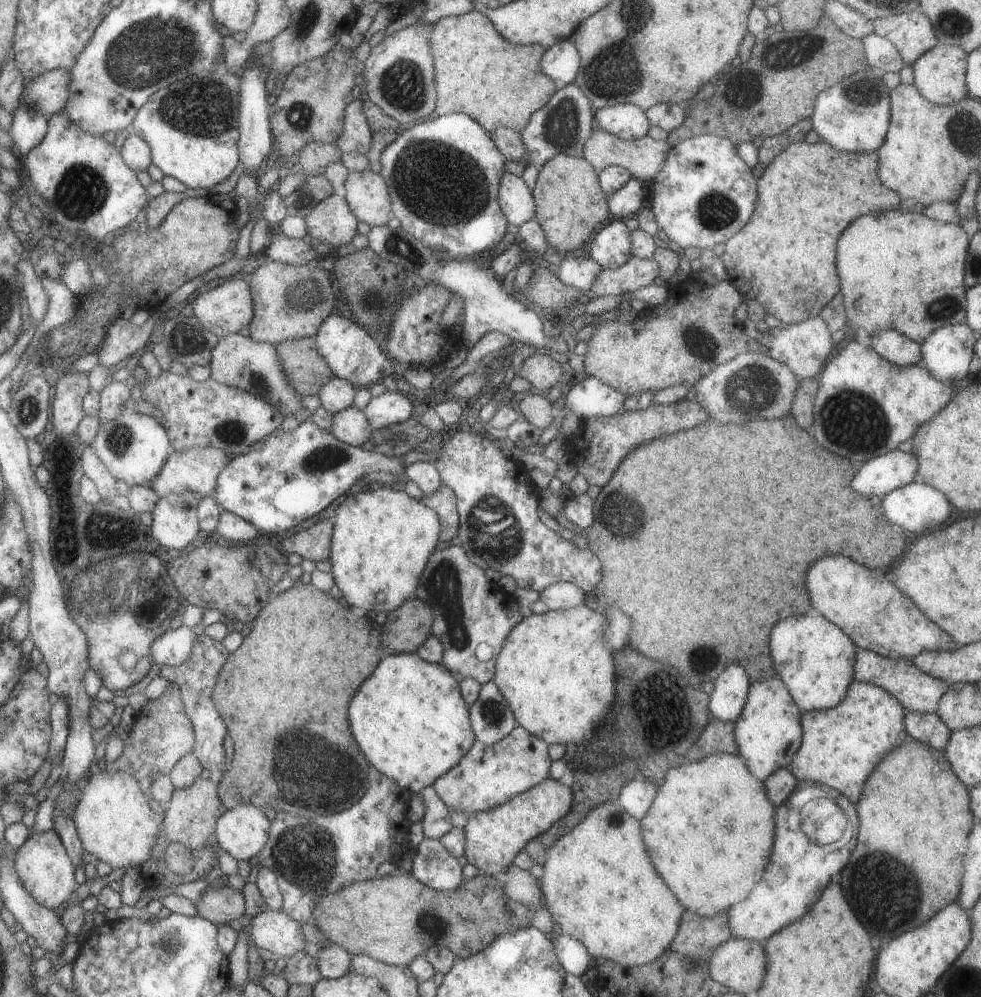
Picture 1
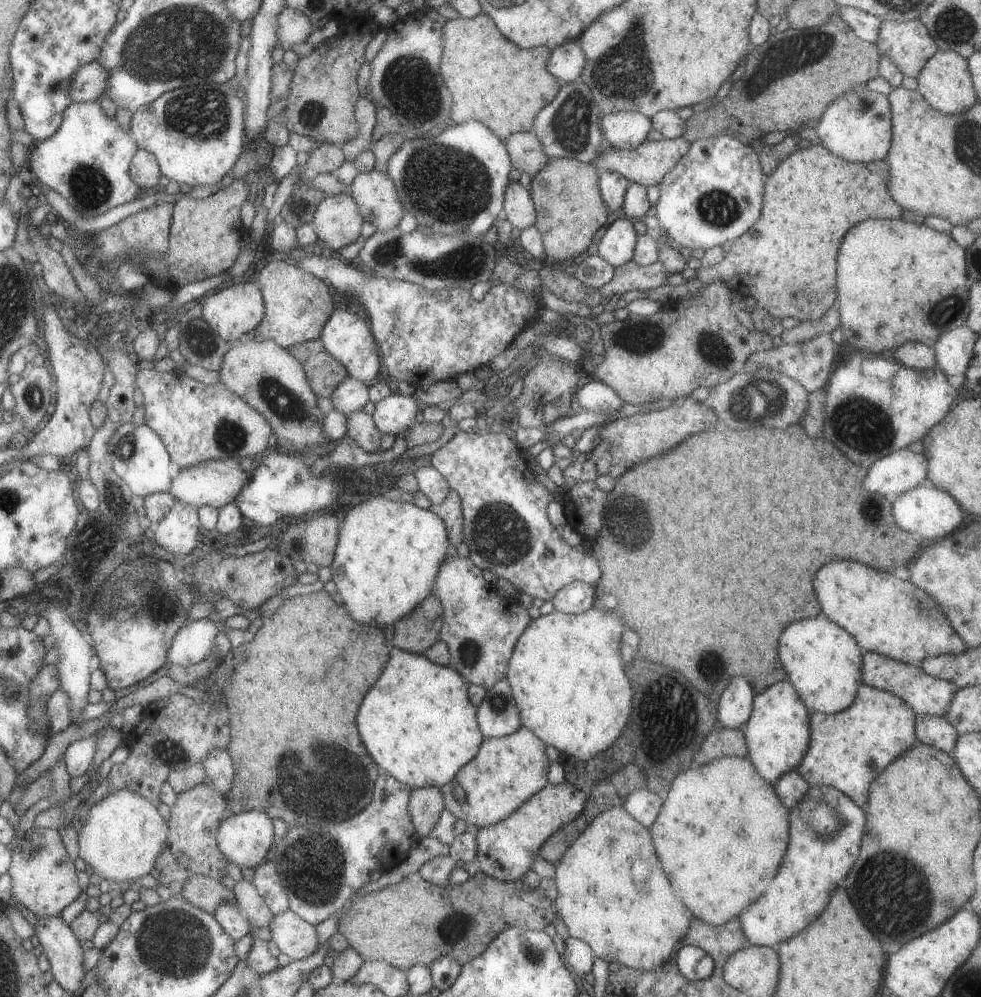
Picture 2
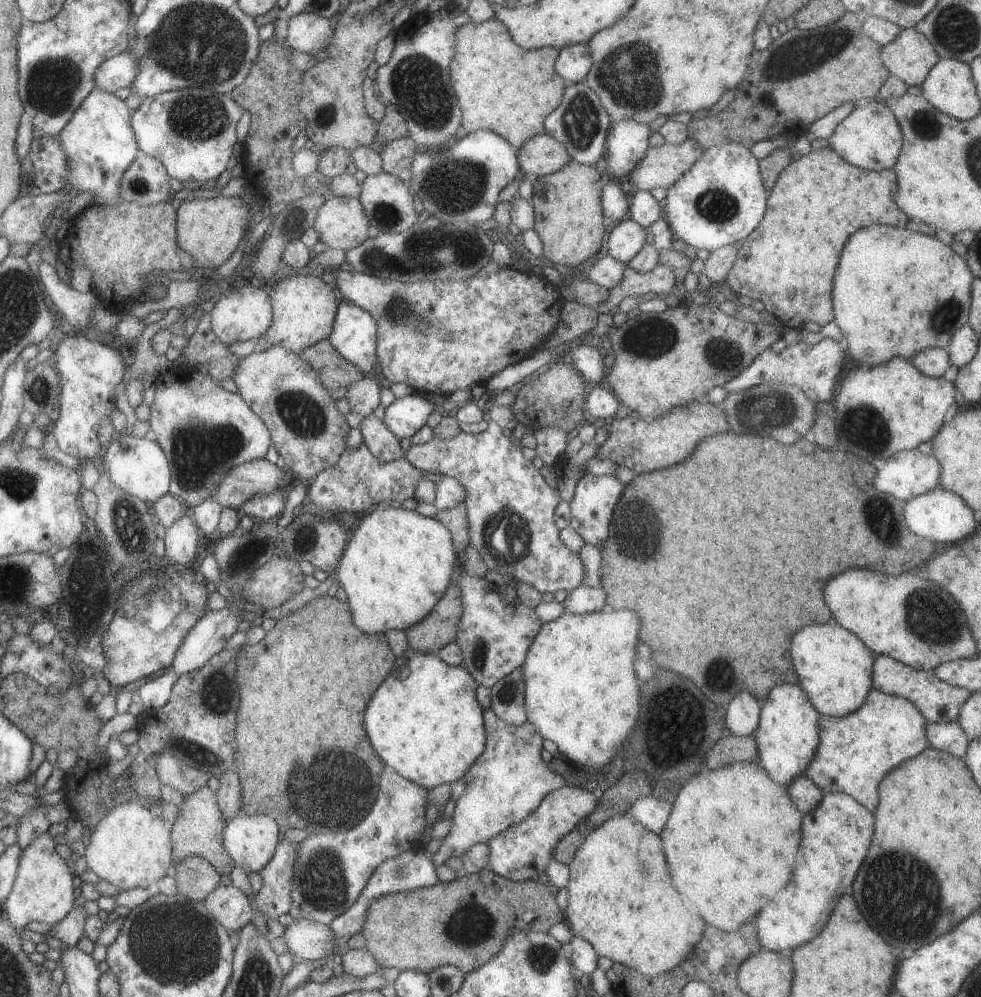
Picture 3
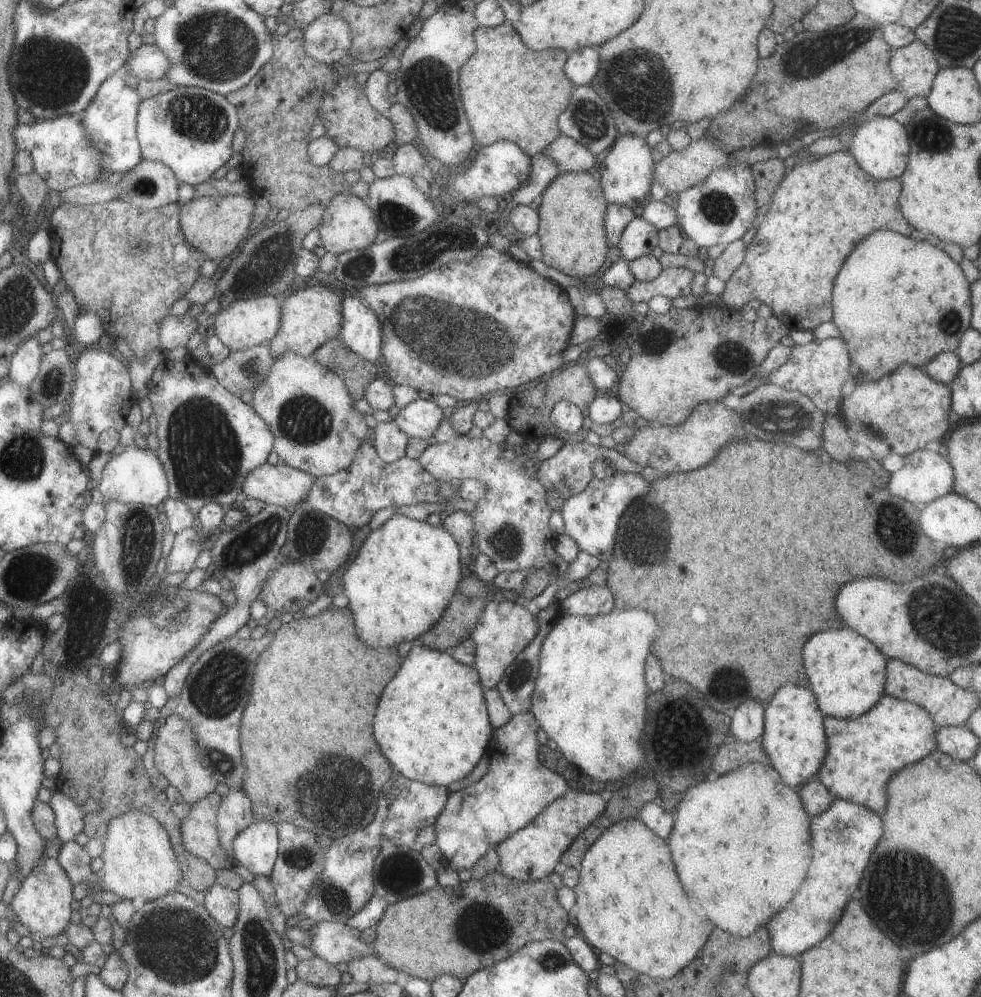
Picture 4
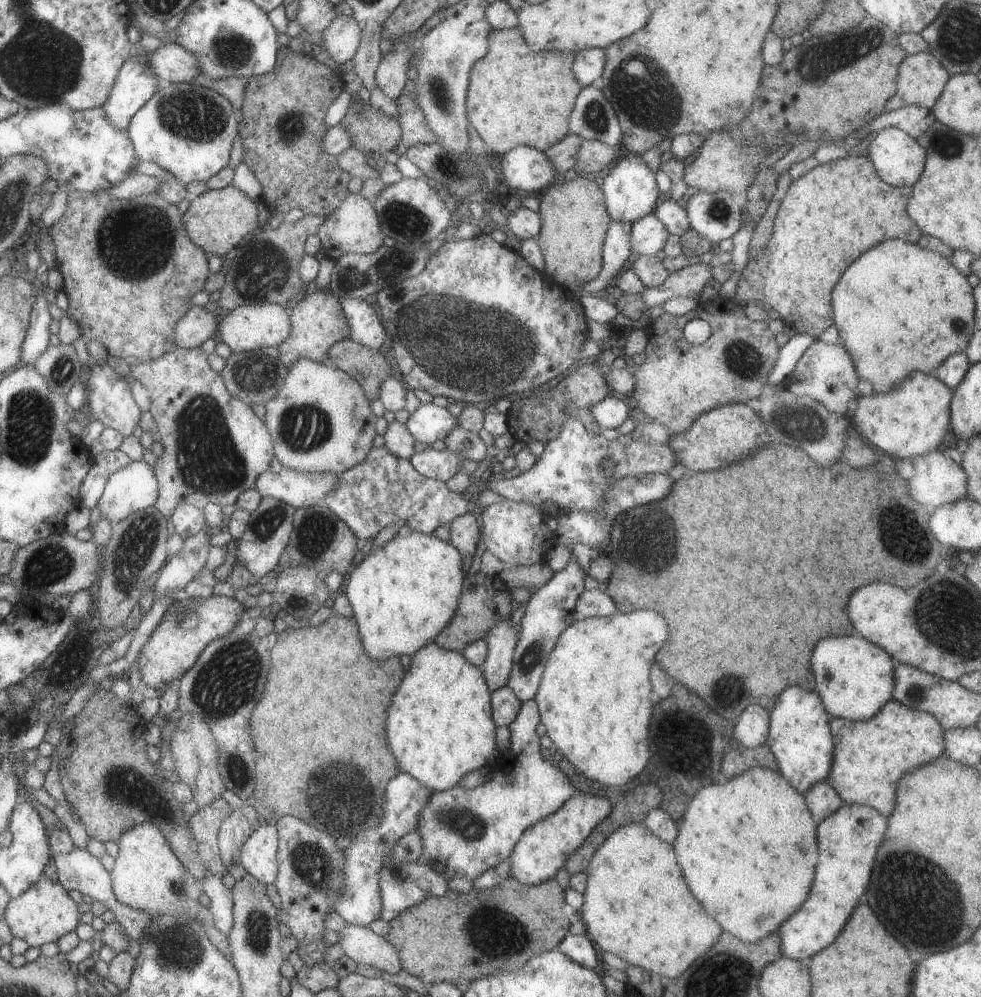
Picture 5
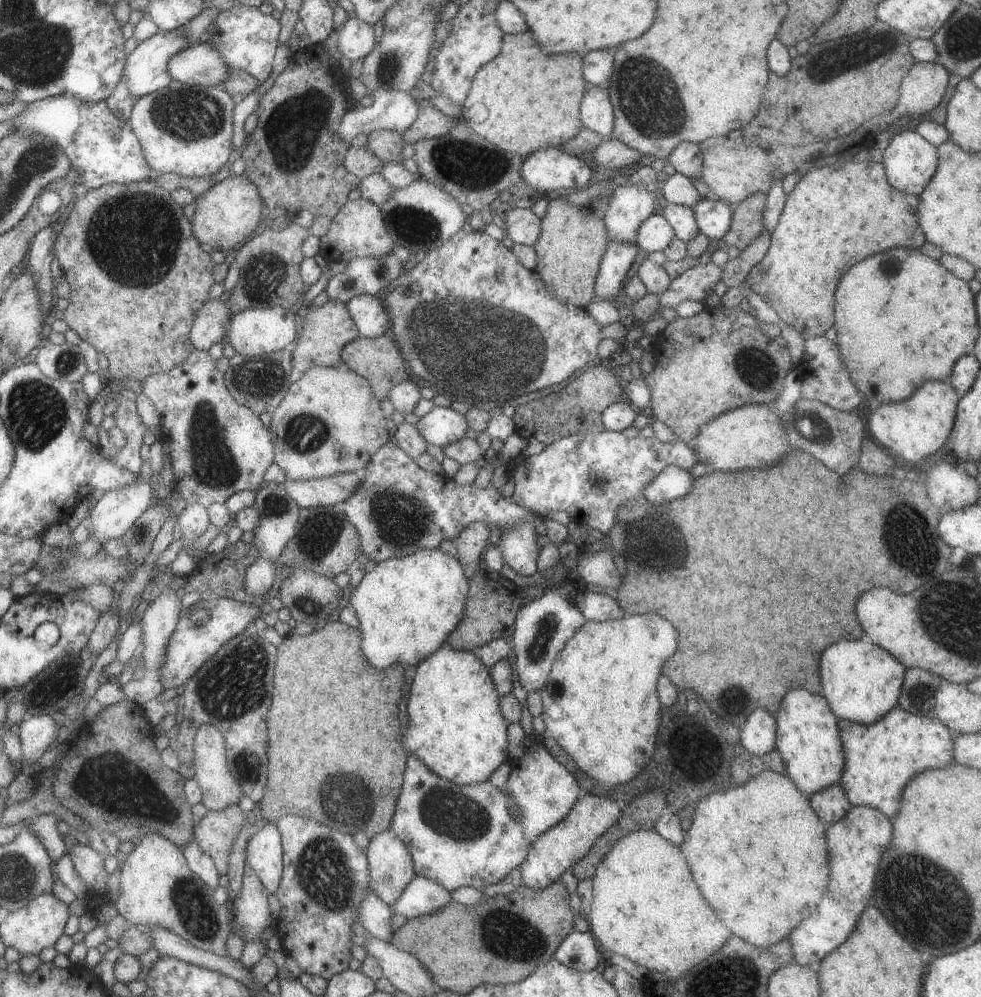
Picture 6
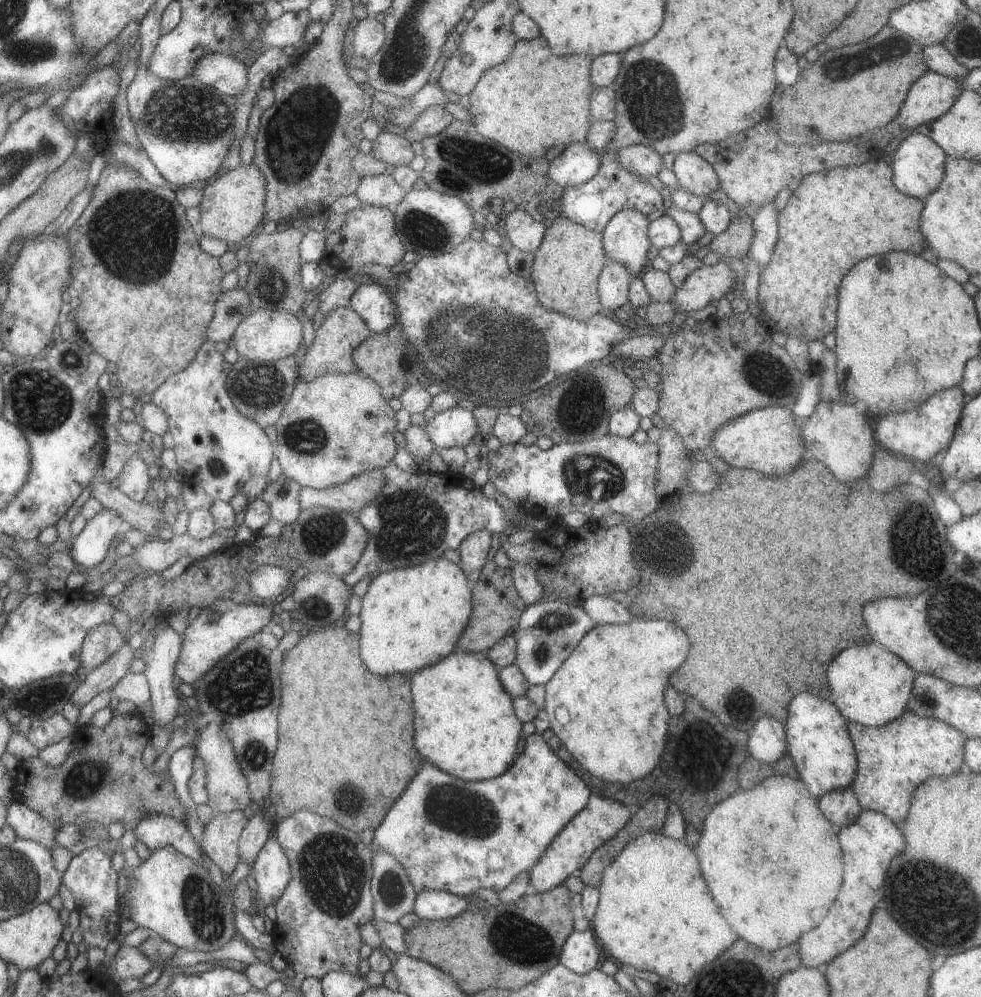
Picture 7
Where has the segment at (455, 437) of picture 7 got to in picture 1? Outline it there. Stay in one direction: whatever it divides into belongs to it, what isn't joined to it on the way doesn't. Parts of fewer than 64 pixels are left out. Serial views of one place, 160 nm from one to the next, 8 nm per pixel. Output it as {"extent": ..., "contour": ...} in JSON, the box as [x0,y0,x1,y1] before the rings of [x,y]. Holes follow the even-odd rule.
{"extent":[362,391,412,429],"contour":[[[387,391],[371,397],[362,411],[372,428],[380,429],[407,420],[412,415],[411,408],[406,394]]]}

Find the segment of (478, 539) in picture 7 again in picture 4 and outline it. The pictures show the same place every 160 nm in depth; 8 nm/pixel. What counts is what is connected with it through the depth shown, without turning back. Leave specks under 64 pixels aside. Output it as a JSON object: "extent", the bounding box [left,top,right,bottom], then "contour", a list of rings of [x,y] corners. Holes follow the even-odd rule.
{"extent":[443,511,474,568],"contour":[[[450,511],[443,515],[443,528],[453,536],[460,552],[461,568],[471,564],[471,549],[474,544],[472,515],[464,511]]]}

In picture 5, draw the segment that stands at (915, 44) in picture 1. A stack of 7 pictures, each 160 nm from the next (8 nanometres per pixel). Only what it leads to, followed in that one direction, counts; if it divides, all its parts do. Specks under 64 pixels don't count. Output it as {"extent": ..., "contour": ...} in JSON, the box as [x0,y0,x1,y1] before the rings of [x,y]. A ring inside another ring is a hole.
{"extent":[883,52,949,112],"contour":[[[928,52],[907,55],[898,66],[895,94],[885,103],[883,112],[905,105],[931,109],[939,98],[949,73]]]}

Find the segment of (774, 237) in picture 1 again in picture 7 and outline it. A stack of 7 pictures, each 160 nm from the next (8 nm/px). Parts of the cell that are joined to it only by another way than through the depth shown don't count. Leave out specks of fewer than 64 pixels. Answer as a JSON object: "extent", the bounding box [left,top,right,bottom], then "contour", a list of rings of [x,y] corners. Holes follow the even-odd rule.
{"extent":[758,159,928,343],"contour":[[[883,159],[871,160],[855,166],[835,167],[831,170],[805,175],[800,180],[799,186],[790,194],[784,208],[778,212],[778,239],[776,240],[769,264],[761,269],[758,278],[758,304],[762,311],[769,317],[769,320],[775,324],[774,330],[795,335],[804,343],[821,341],[827,333],[833,332],[836,324],[838,305],[837,286],[841,284],[843,274],[847,274],[847,270],[849,270],[855,262],[859,262],[861,258],[873,256],[873,254],[885,254],[885,252],[893,252],[893,250],[905,250],[905,252],[911,252],[911,254],[921,254],[928,246],[928,242],[920,229],[920,214],[924,205],[925,202],[920,199],[908,197],[897,192],[897,189],[892,183],[891,167],[888,162]]]}

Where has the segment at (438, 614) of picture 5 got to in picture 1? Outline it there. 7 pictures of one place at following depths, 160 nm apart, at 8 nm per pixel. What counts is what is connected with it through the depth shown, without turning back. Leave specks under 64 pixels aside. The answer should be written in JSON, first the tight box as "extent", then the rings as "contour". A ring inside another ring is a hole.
{"extent":[330,487,441,613],"contour":[[[390,487],[345,496],[335,508],[330,538],[331,576],[347,604],[359,613],[395,610],[417,588],[429,555],[441,545],[437,513]]]}

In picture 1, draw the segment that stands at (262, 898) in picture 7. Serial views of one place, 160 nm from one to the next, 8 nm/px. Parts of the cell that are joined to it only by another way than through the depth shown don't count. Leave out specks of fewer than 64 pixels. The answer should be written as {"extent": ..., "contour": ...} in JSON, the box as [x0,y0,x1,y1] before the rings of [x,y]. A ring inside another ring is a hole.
{"extent":[215,803,270,861],"contour":[[[241,803],[217,817],[215,836],[219,848],[236,861],[258,856],[268,839],[270,822],[263,808]]]}

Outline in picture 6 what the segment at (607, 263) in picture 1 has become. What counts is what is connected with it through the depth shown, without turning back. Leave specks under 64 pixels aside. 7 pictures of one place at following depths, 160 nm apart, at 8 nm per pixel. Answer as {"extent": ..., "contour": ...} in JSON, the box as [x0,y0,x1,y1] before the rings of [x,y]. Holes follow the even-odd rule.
{"extent":[636,215,674,252],"contour":[[[651,215],[636,232],[636,246],[649,252],[663,250],[674,239],[674,230],[663,215]]]}

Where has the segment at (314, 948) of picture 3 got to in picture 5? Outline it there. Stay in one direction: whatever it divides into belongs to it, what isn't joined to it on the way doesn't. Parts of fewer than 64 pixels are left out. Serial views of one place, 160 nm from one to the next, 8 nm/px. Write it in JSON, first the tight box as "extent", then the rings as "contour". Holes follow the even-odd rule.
{"extent":[337,924,403,977],"contour":[[[348,924],[338,934],[337,943],[343,949],[343,955],[354,960],[357,965],[372,966],[385,977],[397,974],[403,969],[398,950],[385,937],[375,934],[367,927]]]}

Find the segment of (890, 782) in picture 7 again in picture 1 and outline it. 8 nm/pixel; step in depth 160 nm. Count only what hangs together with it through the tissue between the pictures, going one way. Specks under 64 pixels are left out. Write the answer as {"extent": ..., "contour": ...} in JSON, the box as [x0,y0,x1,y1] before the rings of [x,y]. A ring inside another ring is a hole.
{"extent":[787,680,909,805],"contour":[[[853,680],[841,704],[827,710],[801,712],[802,741],[787,767],[797,780],[811,780],[831,786],[855,805],[861,796],[862,786],[871,770],[875,768],[875,764],[909,738],[904,727],[905,713],[901,703],[886,690]]]}

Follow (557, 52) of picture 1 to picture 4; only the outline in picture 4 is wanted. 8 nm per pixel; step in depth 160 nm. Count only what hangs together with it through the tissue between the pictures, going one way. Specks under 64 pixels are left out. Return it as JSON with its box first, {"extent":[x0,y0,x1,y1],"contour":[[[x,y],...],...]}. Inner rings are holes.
{"extent":[564,47,599,86],"contour":[[[583,47],[568,53],[564,73],[574,86],[589,85],[599,70],[597,47]]]}

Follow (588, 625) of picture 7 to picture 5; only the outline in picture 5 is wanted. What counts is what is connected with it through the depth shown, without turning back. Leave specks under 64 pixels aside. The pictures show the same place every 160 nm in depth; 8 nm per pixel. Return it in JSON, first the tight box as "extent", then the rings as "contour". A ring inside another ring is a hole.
{"extent":[506,557,585,703],"contour":[[[571,557],[563,570],[555,573],[539,590],[534,591],[528,602],[524,603],[525,612],[519,623],[519,638],[512,652],[512,665],[506,682],[506,686],[515,693],[521,703],[534,698],[548,654],[552,651],[561,630],[565,630],[573,622],[584,619],[575,612],[577,598],[585,588],[584,576],[575,558]]]}

